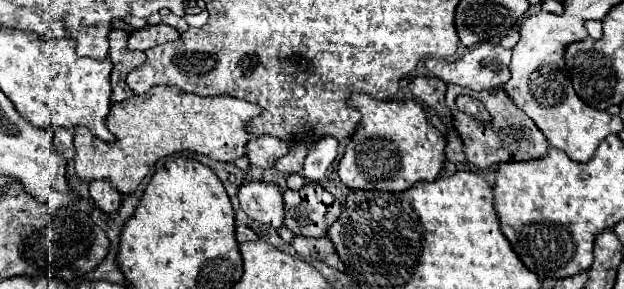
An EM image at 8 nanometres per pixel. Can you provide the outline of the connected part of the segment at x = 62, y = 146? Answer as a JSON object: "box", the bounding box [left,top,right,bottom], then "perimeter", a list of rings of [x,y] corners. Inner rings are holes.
{"box":[54,127,74,163],"perimeter":[[[54,127],[54,149],[56,153],[60,153],[68,163],[74,157],[74,131],[72,129],[64,129],[64,127]]]}

